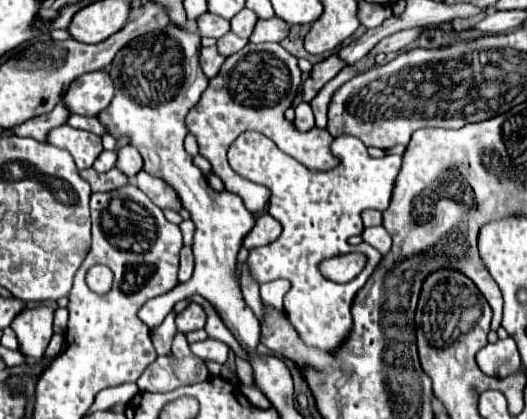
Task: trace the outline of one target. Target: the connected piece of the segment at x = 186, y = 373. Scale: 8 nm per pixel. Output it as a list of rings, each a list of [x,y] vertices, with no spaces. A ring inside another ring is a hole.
[[[177,333],[173,337],[173,347],[171,347],[171,355],[163,355],[157,357],[153,361],[153,365],[149,365],[145,369],[145,373],[139,377],[137,387],[139,391],[149,391],[149,393],[165,393],[165,391],[173,391],[179,385],[193,385],[193,383],[201,383],[205,379],[209,379],[209,369],[205,365],[203,359],[199,359],[197,355],[187,355],[187,339],[183,333]],[[177,349],[185,349],[181,357]]]

